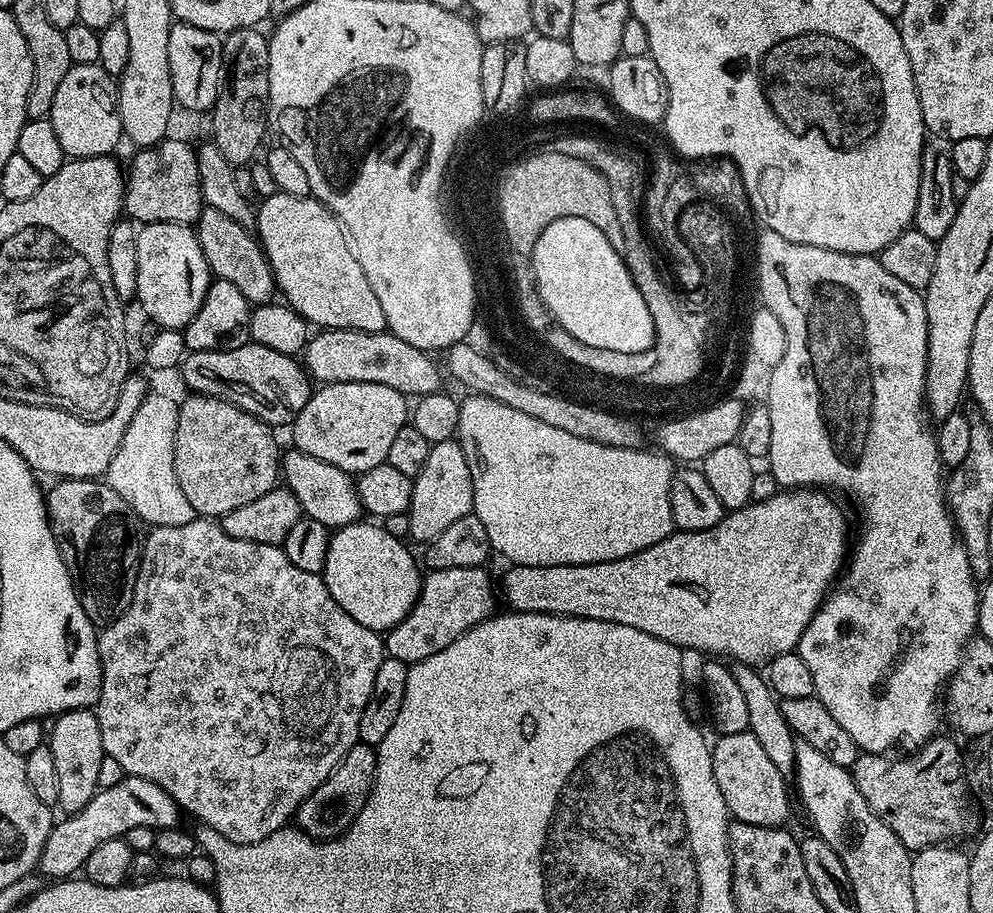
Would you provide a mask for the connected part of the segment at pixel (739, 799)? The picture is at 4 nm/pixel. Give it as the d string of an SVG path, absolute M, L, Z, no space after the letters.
M749 731L721 735L717 744L711 745L714 778L718 782L718 790L722 790L722 798L726 802L733 821L741 820L758 826L783 828L789 822L788 811L792 804L788 801L790 784L785 773L770 762L766 750L758 743L758 738Z

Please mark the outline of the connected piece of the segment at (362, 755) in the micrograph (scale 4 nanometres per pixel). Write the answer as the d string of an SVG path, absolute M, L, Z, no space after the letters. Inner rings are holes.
M357 742L338 762L336 769L302 802L294 817L295 827L305 832L312 840L336 840L358 818L362 806L366 806L376 777L376 749L371 744Z

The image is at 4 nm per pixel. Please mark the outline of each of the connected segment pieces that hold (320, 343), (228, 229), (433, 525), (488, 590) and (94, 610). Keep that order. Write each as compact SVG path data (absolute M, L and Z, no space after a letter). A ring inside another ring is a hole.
M353 328L320 330L309 339L302 353L304 369L317 385L342 382L370 382L390 386L406 398L428 396L441 391L440 372L431 355L410 342L402 342L393 332L359 332Z
M204 207L196 219L194 231L208 263L208 271L218 280L233 284L249 304L267 304L277 295L278 289L272 268L264 257L259 239L249 229L238 226L234 218L219 210ZM273 295L273 296L272 296Z
M453 438L446 442L438 442L429 447L426 463L412 481L412 497L408 507L410 530L408 536L416 539L420 546L438 538L442 530L446 530L458 518L473 515L474 482L470 474L470 462L466 462L464 447L459 439Z
M457 566L454 570L431 570L420 581L420 593L406 618L398 622L383 637L385 653L409 666L446 650L454 638L462 638L483 620L492 619L497 611L498 588L488 577L489 569Z
M60 478L53 484L56 485L54 485L50 490L47 489L46 492L48 521L52 527L52 533L56 539L58 550L64 559L64 565L68 568L68 573L72 576L72 585L76 587L76 593L80 599L82 610L86 610L86 618L90 618L90 622L92 624L97 626L113 624L113 622L128 609L130 602L134 598L134 586L136 585L138 574L140 573L140 556L144 553L144 538L146 535L145 529L142 527L142 522L134 514L134 510L130 510L130 506L126 506L126 501L122 499L122 494L118 494L118 490L111 488L107 482L101 482L96 478L91 480L65 480Z

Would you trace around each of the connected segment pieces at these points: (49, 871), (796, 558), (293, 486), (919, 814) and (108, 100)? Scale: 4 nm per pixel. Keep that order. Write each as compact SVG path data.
M125 775L114 786L109 788L100 788L82 806L82 810L65 815L64 820L57 819L53 823L50 834L46 838L46 846L40 855L38 872L41 877L51 878L59 882L65 878L72 878L83 869L86 858L102 842L119 840L126 834L126 830L134 826L150 826L157 830L165 828L175 828L181 823L182 811L166 790L162 786L154 786L146 778Z
M793 488L778 490L770 498L749 502L744 508L731 509L718 522L718 526L710 526L710 530L697 532L673 531L668 537L662 538L656 545L642 549L641 552L630 554L628 557L618 558L616 561L594 562L590 565L556 565L556 566L526 566L512 564L509 572L504 576L502 584L502 600L513 612L537 612L551 616L577 616L593 622L605 624L621 624L634 626L634 630L642 630L654 638L662 638L678 649L693 648L696 652L706 653L712 658L727 658L729 661L753 666L766 666L778 654L793 651L799 645L806 626L810 626L810 618L820 609L820 603L835 585L842 569L846 564L846 557L850 552L850 536L848 540L848 520L840 509L841 501L835 495L819 488Z
M299 450L291 451L285 451L282 456L282 480L294 498L298 498L301 513L322 522L322 526L330 530L357 523L362 509L353 473L330 466L330 462L322 462L322 458L314 458Z
M944 734L928 740L914 752L901 755L901 760L895 760L895 755L879 752L866 752L857 755L855 764L850 771L858 790L862 790L862 798L874 810L894 834L909 850L934 848L956 842L959 836L972 832L976 828L976 812L968 801L968 784L964 781L964 760L960 757L960 748L952 740L947 740Z
M99 63L73 64L54 93L54 106L47 119L52 121L54 131L58 133L58 142L62 142L65 157L81 160L113 155L122 141L124 130L120 121L117 81Z

